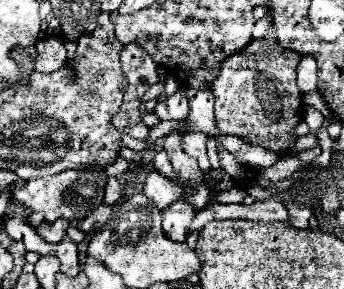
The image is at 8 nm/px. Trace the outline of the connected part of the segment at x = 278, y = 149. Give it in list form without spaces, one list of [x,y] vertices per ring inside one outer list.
[[[275,34],[251,40],[241,52],[223,60],[219,76],[211,84],[215,94],[215,122],[221,136],[233,134],[253,146],[263,146],[277,156],[289,156],[301,118],[301,90],[297,88],[297,66],[301,54],[281,48]]]

